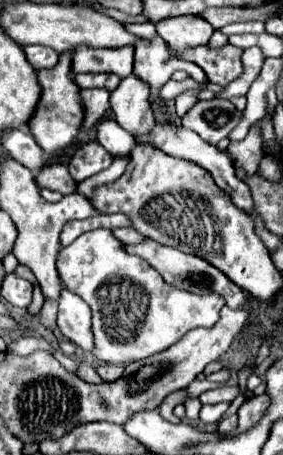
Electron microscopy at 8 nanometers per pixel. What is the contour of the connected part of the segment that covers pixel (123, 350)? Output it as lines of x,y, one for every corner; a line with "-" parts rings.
91,230
59,252
59,276
67,290
83,298
93,312
93,356
109,364
127,364
163,352
193,328
211,328
223,308
221,294
193,294
167,284
143,258
127,254
109,230

